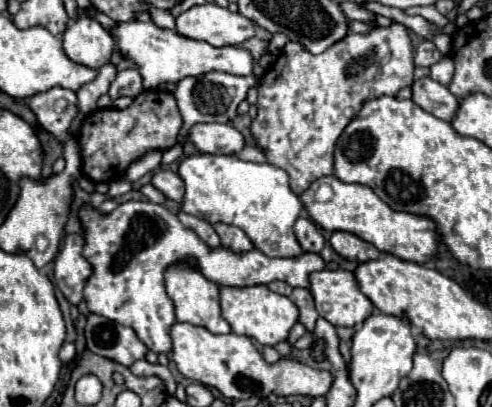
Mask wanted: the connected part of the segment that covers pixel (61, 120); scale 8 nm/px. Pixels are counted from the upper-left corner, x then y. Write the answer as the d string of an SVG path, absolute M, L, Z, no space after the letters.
M51 88L47 92L35 94L27 100L29 108L35 112L39 124L51 132L59 142L69 138L71 120L77 116L77 94L67 88Z

